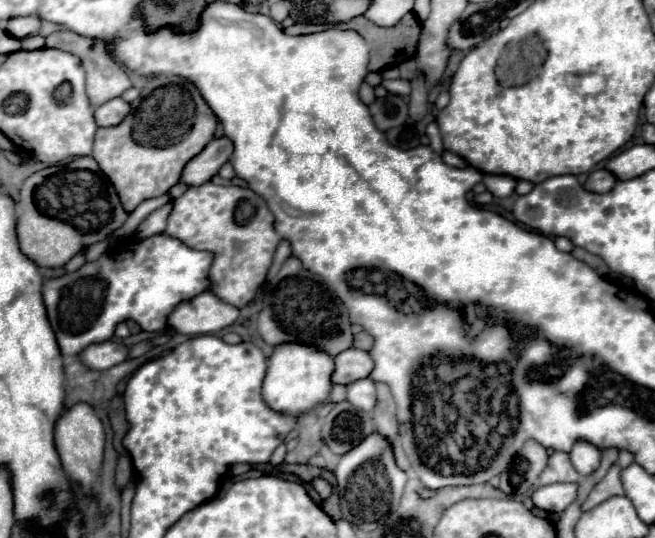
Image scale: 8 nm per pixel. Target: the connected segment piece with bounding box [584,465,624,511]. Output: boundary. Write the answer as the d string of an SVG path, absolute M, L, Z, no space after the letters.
M612 465L610 471L606 473L606 477L592 489L592 493L588 495L586 503L584 503L584 511L596 507L598 503L614 497L614 495L624 495L624 487L620 483L620 467Z

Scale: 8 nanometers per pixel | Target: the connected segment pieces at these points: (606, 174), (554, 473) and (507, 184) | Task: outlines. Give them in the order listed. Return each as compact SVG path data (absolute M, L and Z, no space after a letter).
M596 169L596 171L592 171L590 177L588 177L588 181L584 183L584 187L588 191L594 191L594 193L606 193L614 185L616 185L616 177L608 169Z
M554 451L548 459L546 469L542 471L538 483L552 485L552 483L566 483L566 481L580 481L580 473L572 467L568 453Z
M484 175L482 183L494 197L508 197L514 193L514 187L516 187L516 179L506 175Z

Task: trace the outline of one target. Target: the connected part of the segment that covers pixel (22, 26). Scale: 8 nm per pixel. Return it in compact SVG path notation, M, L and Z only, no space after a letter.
M30 15L30 17L14 17L14 19L8 19L6 23L6 31L12 35L12 37L26 37L26 35L36 35L38 29L40 29L40 19Z

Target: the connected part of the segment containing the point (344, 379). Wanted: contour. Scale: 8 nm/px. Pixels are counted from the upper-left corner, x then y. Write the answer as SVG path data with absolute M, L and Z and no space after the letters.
M354 347L336 355L334 363L336 363L336 367L332 373L332 383L338 383L338 385L348 385L352 381L364 379L370 375L370 371L374 367L370 355L366 351L354 349Z

